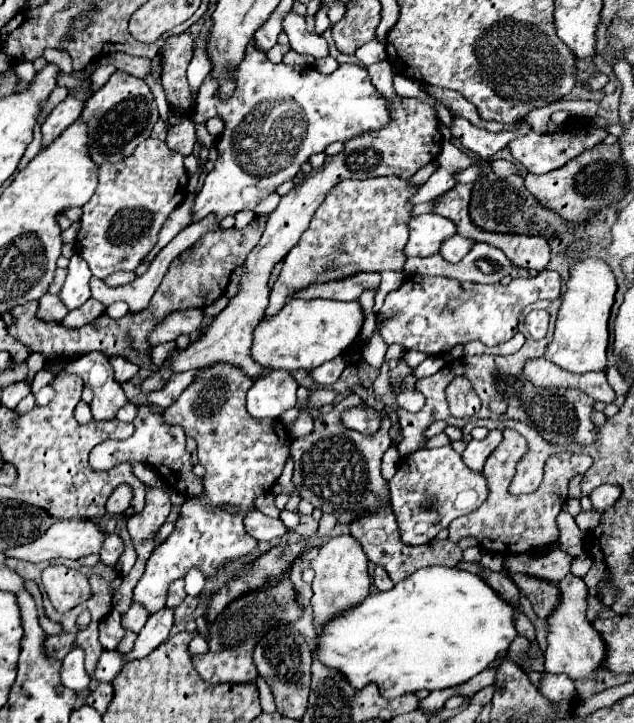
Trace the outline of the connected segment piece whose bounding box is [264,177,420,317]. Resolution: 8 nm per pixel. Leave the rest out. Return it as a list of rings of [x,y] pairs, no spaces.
[[[372,177],[364,181],[338,183],[338,187],[334,187],[328,193],[328,199],[322,203],[322,207],[314,213],[310,227],[300,237],[296,247],[284,257],[282,271],[270,289],[270,305],[266,307],[264,317],[274,317],[276,311],[280,311],[288,301],[294,299],[298,291],[302,291],[308,285],[344,279],[344,277],[352,277],[364,271],[376,271],[376,273],[402,271],[408,259],[404,253],[404,247],[408,243],[408,233],[410,233],[408,223],[414,217],[412,215],[414,205],[410,199],[414,197],[414,193],[418,193],[418,189],[420,187],[412,187],[410,181],[400,179],[400,177]]]

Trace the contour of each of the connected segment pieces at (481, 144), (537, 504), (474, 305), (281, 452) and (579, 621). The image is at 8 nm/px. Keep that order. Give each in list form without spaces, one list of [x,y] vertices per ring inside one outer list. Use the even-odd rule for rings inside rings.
[[[454,117],[452,123],[450,123],[452,137],[462,147],[478,153],[482,159],[490,159],[494,153],[504,149],[512,139],[518,139],[518,137],[530,133],[530,131],[532,129],[526,121],[518,123],[514,127],[514,131],[500,131],[500,133],[490,133],[486,129],[478,129],[468,119],[462,119],[462,117]]]
[[[506,429],[502,443],[492,451],[484,465],[484,475],[488,475],[488,499],[482,503],[480,509],[472,511],[470,515],[458,517],[456,521],[450,523],[450,541],[458,543],[462,537],[472,535],[480,541],[482,549],[494,551],[494,553],[524,553],[534,547],[546,547],[558,543],[560,531],[556,525],[556,515],[560,513],[566,497],[568,497],[568,481],[572,475],[584,473],[590,465],[592,459],[588,455],[570,455],[570,453],[558,453],[554,455],[546,467],[544,467],[544,479],[540,487],[534,493],[528,495],[512,495],[508,491],[514,471],[516,471],[516,461],[526,455],[528,443],[524,437],[520,437],[518,431]]]
[[[540,271],[536,277],[520,277],[512,279],[510,285],[482,285],[482,283],[464,283],[456,279],[448,279],[444,275],[420,275],[408,277],[404,283],[386,295],[386,301],[380,309],[380,335],[386,345],[398,343],[406,349],[418,349],[428,355],[444,355],[454,345],[464,345],[470,341],[482,341],[484,345],[500,345],[512,339],[518,333],[518,317],[524,307],[532,305],[534,301],[554,301],[560,297],[560,275],[556,271]]]
[[[214,363],[208,367],[202,367],[196,371],[194,381],[182,391],[182,395],[162,411],[162,417],[168,425],[180,425],[188,437],[194,437],[197,443],[196,453],[200,465],[206,469],[202,477],[202,493],[188,497],[180,509],[180,517],[174,523],[174,531],[152,551],[146,573],[138,581],[134,589],[134,601],[144,603],[150,613],[156,613],[164,607],[166,591],[170,583],[176,579],[184,579],[190,569],[202,571],[206,579],[212,579],[222,571],[230,561],[236,561],[248,553],[254,553],[258,549],[258,541],[252,539],[252,535],[244,529],[244,515],[254,509],[254,499],[270,493],[278,477],[282,475],[282,467],[286,463],[290,445],[286,447],[286,427],[280,421],[274,419],[256,419],[246,411],[246,393],[256,383],[256,379],[250,379],[244,375],[244,371],[232,363]],[[224,507],[234,507],[236,513],[228,513]]]
[[[568,573],[560,583],[560,607],[556,609],[556,615],[548,619],[548,649],[544,653],[544,669],[550,673],[564,673],[572,681],[578,679],[590,679],[602,665],[608,653],[608,647],[604,639],[600,639],[600,633],[590,627],[590,621],[584,617],[586,611],[586,585],[580,577]]]

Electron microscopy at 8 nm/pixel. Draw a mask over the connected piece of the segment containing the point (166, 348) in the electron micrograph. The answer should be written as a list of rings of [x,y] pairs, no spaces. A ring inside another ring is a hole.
[[[170,341],[153,347],[150,350],[150,354],[152,355],[152,359],[154,359],[154,363],[160,367],[160,365],[166,361],[166,357],[168,357],[174,349],[176,349],[176,343]]]

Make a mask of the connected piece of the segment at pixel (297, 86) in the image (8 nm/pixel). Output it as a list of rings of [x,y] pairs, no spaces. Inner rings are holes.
[[[250,45],[244,61],[236,69],[236,81],[238,87],[232,99],[224,103],[216,99],[216,79],[212,79],[210,75],[204,79],[196,97],[192,119],[196,123],[202,123],[208,121],[210,117],[220,115],[226,127],[216,143],[218,159],[214,163],[214,171],[206,175],[204,187],[196,195],[192,207],[194,221],[204,219],[208,213],[216,213],[218,219],[224,219],[226,215],[234,215],[242,209],[252,211],[262,199],[274,193],[282,183],[292,181],[300,173],[302,163],[310,159],[310,155],[324,151],[334,141],[346,141],[346,139],[354,139],[356,135],[364,135],[368,131],[378,131],[392,121],[388,101],[378,93],[378,89],[370,81],[368,71],[360,65],[344,63],[332,75],[322,75],[312,65],[304,65],[304,67],[292,67],[284,63],[274,65],[266,59],[264,53],[256,51]]]

